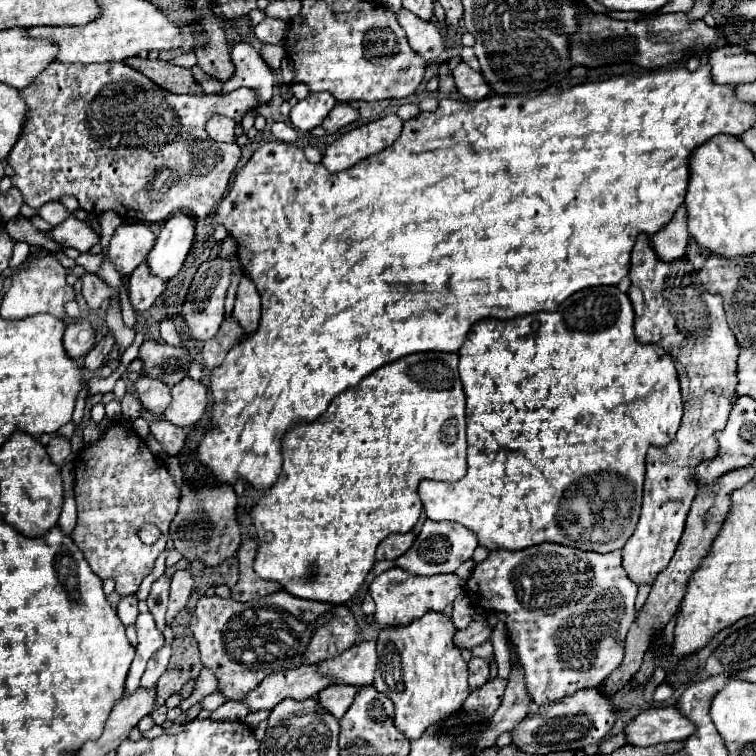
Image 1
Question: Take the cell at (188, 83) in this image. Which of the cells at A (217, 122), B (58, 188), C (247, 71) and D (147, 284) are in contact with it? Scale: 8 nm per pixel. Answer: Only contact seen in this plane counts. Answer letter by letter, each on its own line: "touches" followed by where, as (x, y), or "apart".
A: apart
B: touches (159, 85)
C: apart
D: apart

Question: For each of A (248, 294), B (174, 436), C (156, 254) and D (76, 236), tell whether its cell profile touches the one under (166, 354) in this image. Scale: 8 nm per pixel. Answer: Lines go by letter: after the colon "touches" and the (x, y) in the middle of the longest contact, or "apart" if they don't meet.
A: apart
B: apart
C: apart
D: apart

